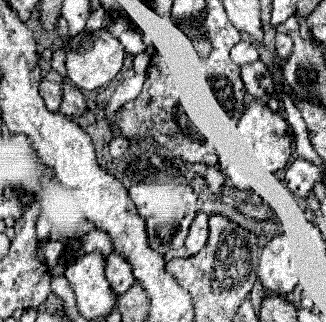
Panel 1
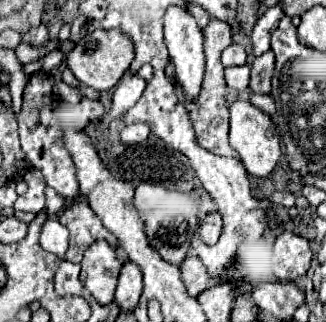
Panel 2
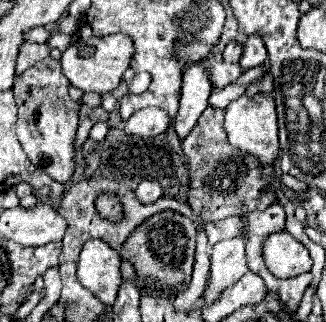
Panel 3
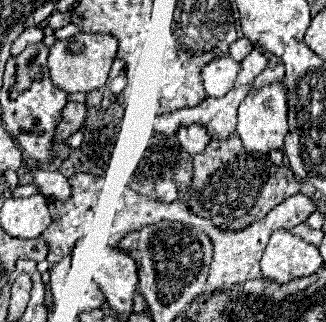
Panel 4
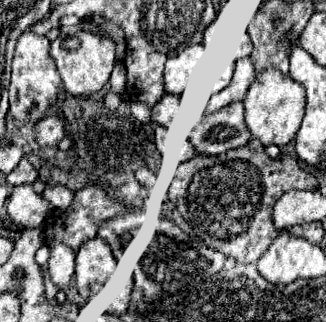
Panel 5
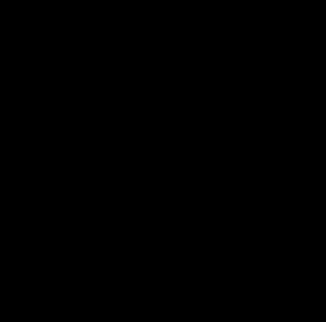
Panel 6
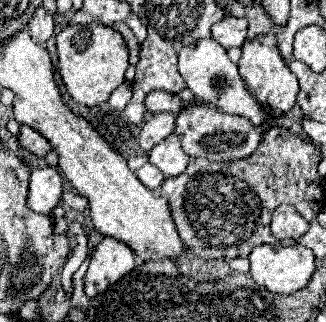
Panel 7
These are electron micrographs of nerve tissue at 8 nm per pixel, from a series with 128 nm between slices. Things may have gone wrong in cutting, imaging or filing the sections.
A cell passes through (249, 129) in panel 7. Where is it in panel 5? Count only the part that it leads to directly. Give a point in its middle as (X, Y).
(216, 133)

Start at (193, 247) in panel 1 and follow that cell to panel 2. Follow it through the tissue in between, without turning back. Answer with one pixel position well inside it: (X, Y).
(210, 230)

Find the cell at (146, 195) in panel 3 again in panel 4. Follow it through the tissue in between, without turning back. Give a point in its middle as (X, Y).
(167, 192)

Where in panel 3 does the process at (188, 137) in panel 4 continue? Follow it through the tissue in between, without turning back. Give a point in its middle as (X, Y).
(197, 86)

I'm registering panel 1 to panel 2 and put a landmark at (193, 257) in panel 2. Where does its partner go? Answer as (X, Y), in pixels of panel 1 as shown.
(186, 262)

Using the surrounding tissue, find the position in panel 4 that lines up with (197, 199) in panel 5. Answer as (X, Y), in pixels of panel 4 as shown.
(209, 203)

